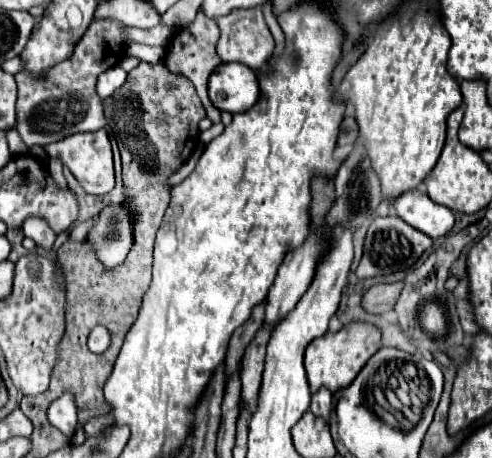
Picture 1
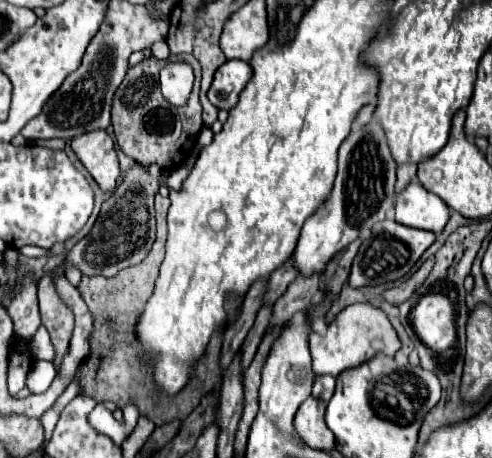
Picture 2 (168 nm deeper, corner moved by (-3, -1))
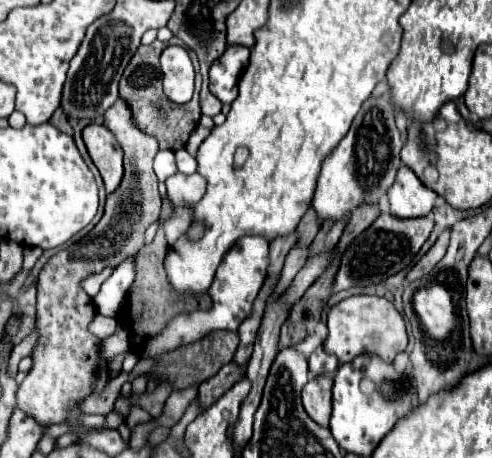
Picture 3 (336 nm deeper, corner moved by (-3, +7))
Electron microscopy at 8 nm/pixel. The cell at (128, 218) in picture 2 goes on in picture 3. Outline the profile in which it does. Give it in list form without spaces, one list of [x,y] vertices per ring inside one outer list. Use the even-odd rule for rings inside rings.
[[[118,98],[118,102],[114,102],[106,114],[104,114],[104,124],[114,132],[114,136],[118,138],[122,150],[124,150],[124,178],[122,184],[118,186],[116,192],[108,194],[106,198],[106,210],[102,220],[90,230],[88,236],[84,236],[80,242],[68,246],[66,250],[60,250],[58,254],[54,254],[46,266],[40,272],[38,278],[38,316],[36,316],[36,332],[38,332],[38,340],[36,346],[32,350],[32,370],[28,372],[28,376],[24,378],[24,382],[18,388],[18,408],[24,410],[26,414],[30,414],[32,418],[36,418],[40,424],[60,424],[66,420],[68,408],[94,392],[94,384],[96,384],[96,370],[98,370],[98,352],[100,352],[100,340],[88,330],[90,322],[94,320],[94,312],[96,306],[92,302],[92,298],[82,290],[82,280],[102,272],[106,266],[116,268],[116,264],[120,264],[124,258],[136,254],[142,246],[144,246],[144,232],[146,228],[158,220],[160,216],[160,194],[158,194],[158,178],[154,176],[152,170],[152,160],[158,152],[158,140],[154,136],[148,136],[146,132],[142,132],[132,118],[132,112],[128,108],[128,104]]]

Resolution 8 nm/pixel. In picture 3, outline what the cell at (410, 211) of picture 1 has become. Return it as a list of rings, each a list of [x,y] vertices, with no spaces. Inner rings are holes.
[[[400,166],[398,176],[388,192],[390,214],[398,218],[426,216],[434,208],[436,198],[438,194],[426,188],[410,168]]]

